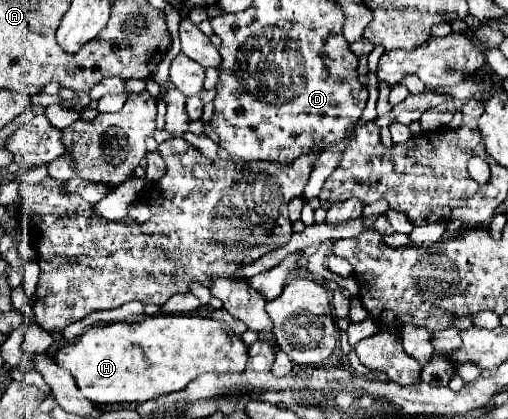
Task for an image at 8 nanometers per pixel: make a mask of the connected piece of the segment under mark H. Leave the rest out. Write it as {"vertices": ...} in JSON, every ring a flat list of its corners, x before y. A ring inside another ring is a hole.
{"vertices":[[159,314,133,324,91,326,77,342,59,348,55,362,73,374,79,390,91,402,145,402,183,390,205,372,243,372,247,346,219,320,189,314]]}

